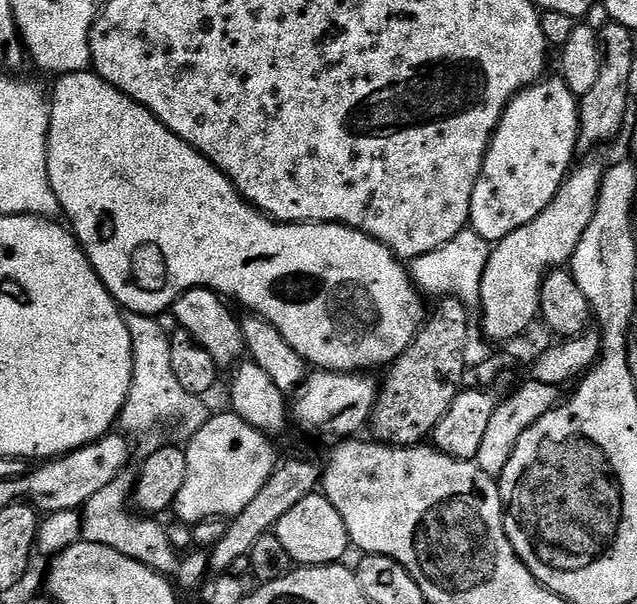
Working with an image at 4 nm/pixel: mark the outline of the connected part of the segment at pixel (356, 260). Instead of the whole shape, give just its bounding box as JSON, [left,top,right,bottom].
[47,70,424,374]

